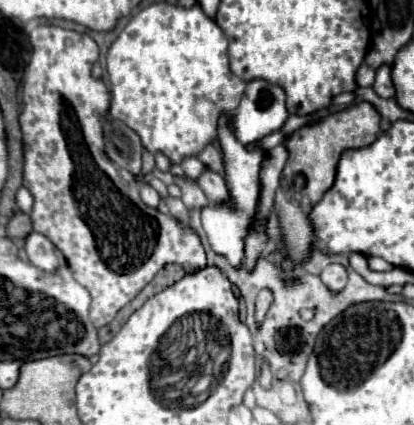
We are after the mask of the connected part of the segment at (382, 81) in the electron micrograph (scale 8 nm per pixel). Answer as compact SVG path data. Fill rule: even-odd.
M389 65L379 67L379 71L375 75L373 89L381 97L393 97L395 95L395 89L393 89L393 83L391 83L391 67Z

